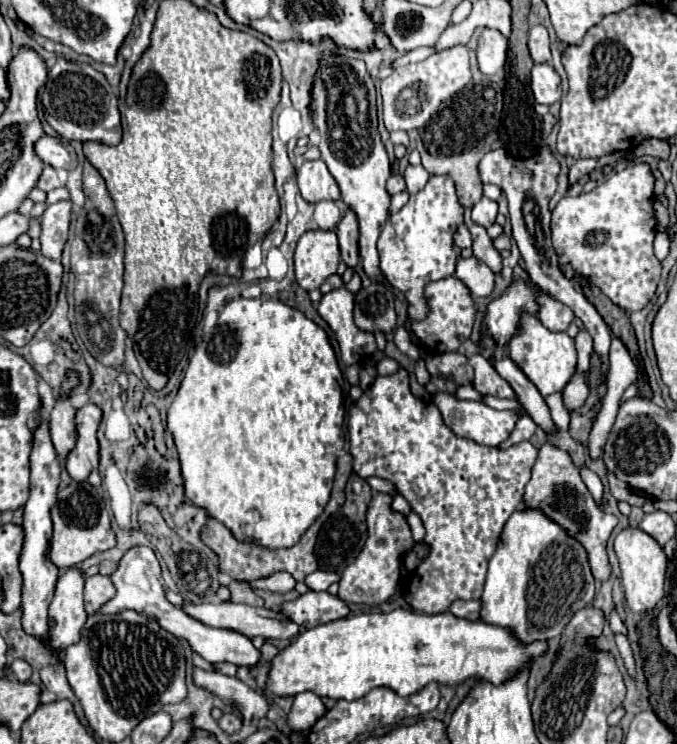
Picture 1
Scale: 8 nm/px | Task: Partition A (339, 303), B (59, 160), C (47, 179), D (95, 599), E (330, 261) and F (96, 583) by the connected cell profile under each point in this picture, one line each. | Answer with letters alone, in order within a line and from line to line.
A
B
C
D F
E

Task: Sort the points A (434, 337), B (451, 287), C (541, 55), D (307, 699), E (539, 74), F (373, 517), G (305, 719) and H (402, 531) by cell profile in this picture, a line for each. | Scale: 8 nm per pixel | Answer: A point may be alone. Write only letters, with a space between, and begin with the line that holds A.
A B
C
D G
E
F H

